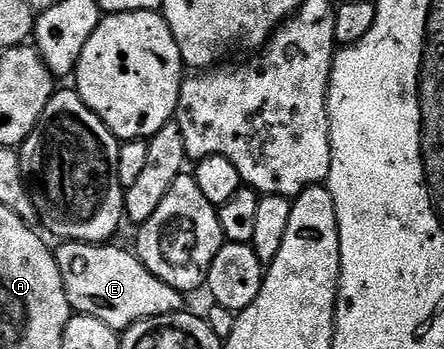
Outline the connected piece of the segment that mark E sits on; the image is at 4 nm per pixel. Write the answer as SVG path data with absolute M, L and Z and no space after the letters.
M61 241L55 247L66 296L76 314L94 316L112 330L123 332L143 318L178 314L185 309L185 295L181 291L158 280L131 249L119 250L112 245L116 244Z

